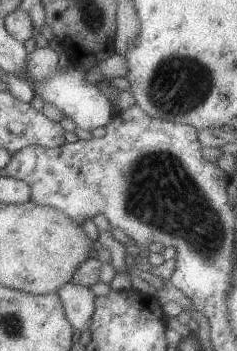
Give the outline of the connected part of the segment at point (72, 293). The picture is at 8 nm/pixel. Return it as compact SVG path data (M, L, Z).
M67 283L57 294L61 297L66 317L79 332L89 331L95 312L95 294L90 287Z

